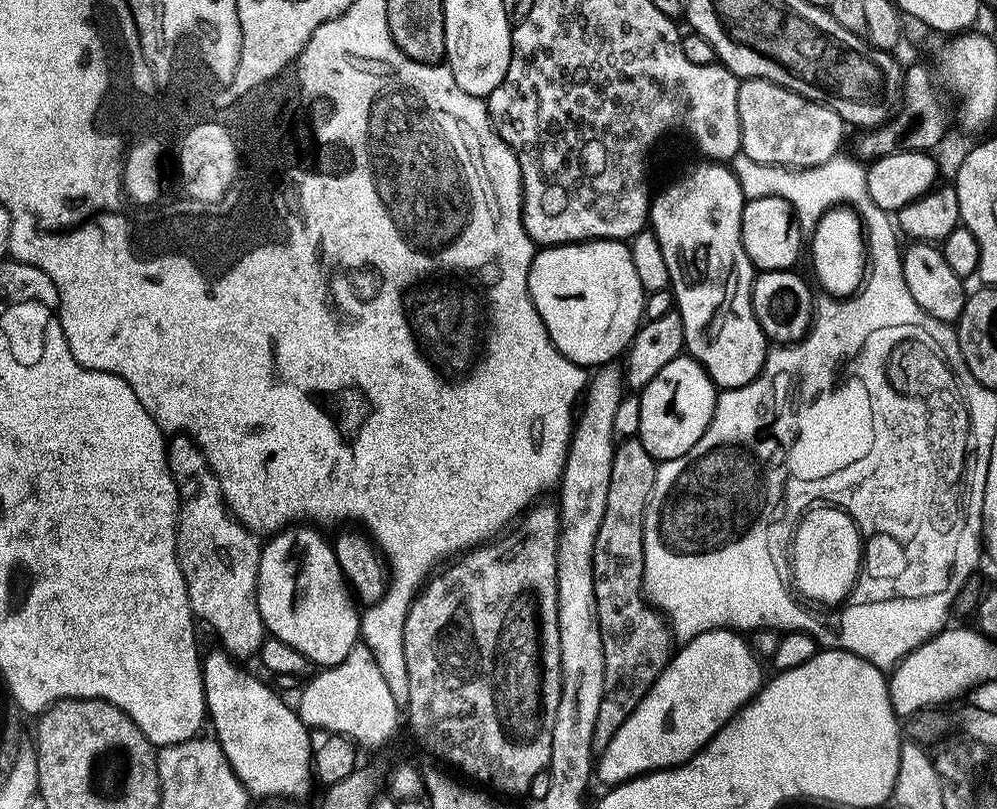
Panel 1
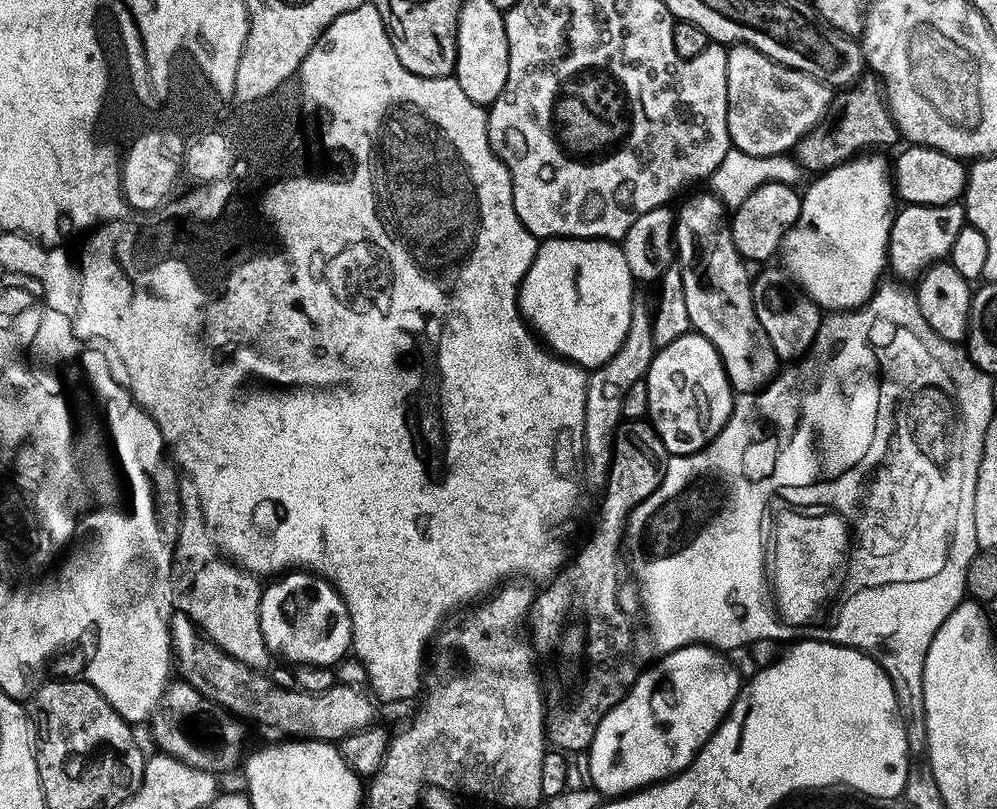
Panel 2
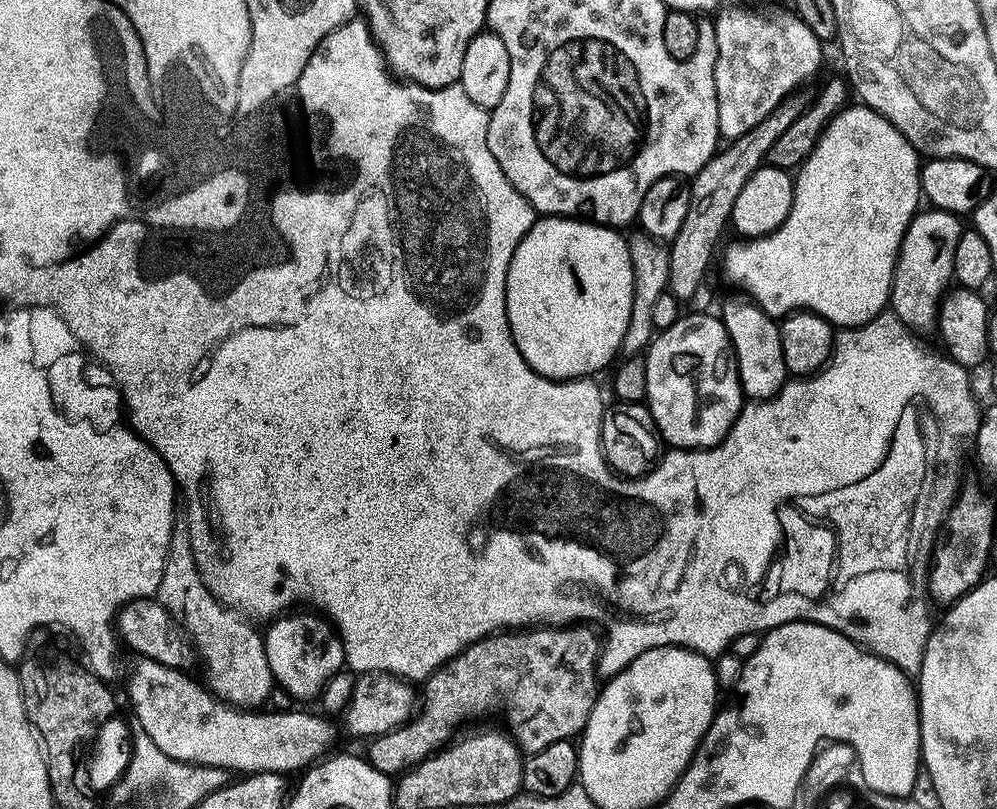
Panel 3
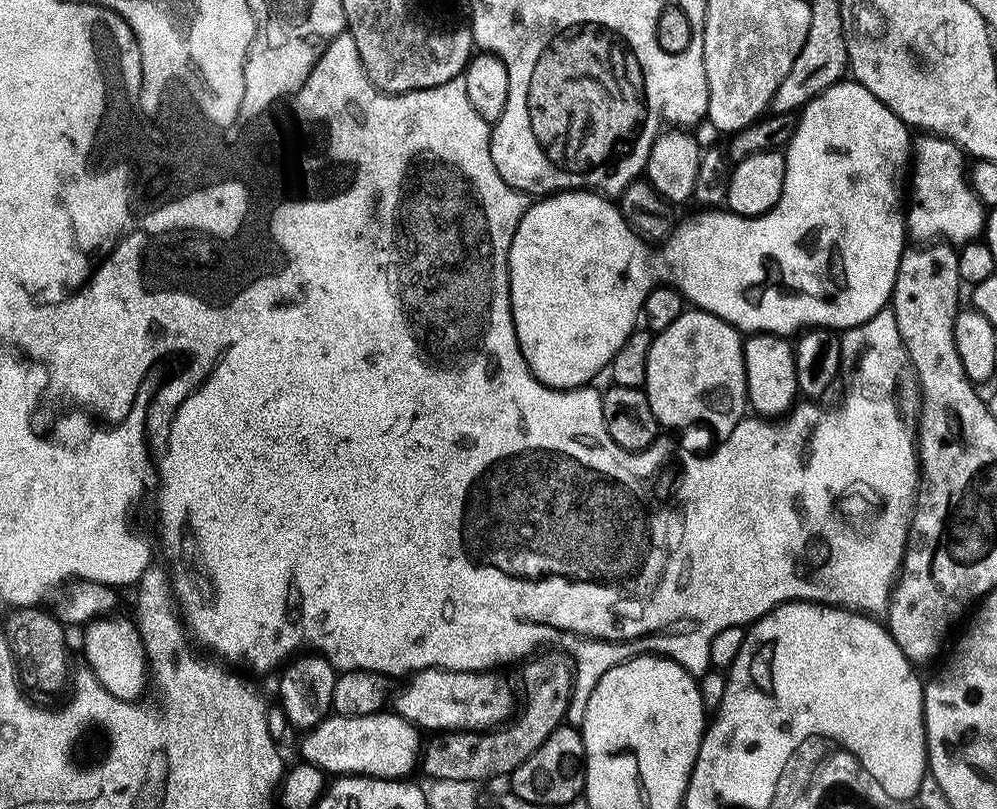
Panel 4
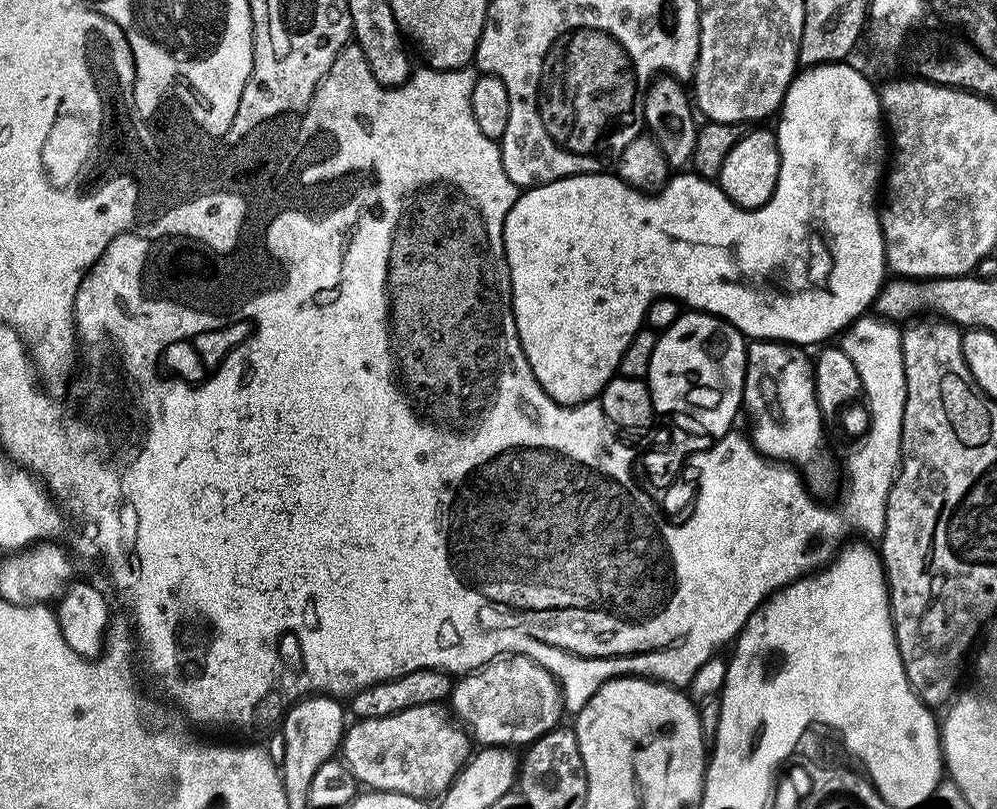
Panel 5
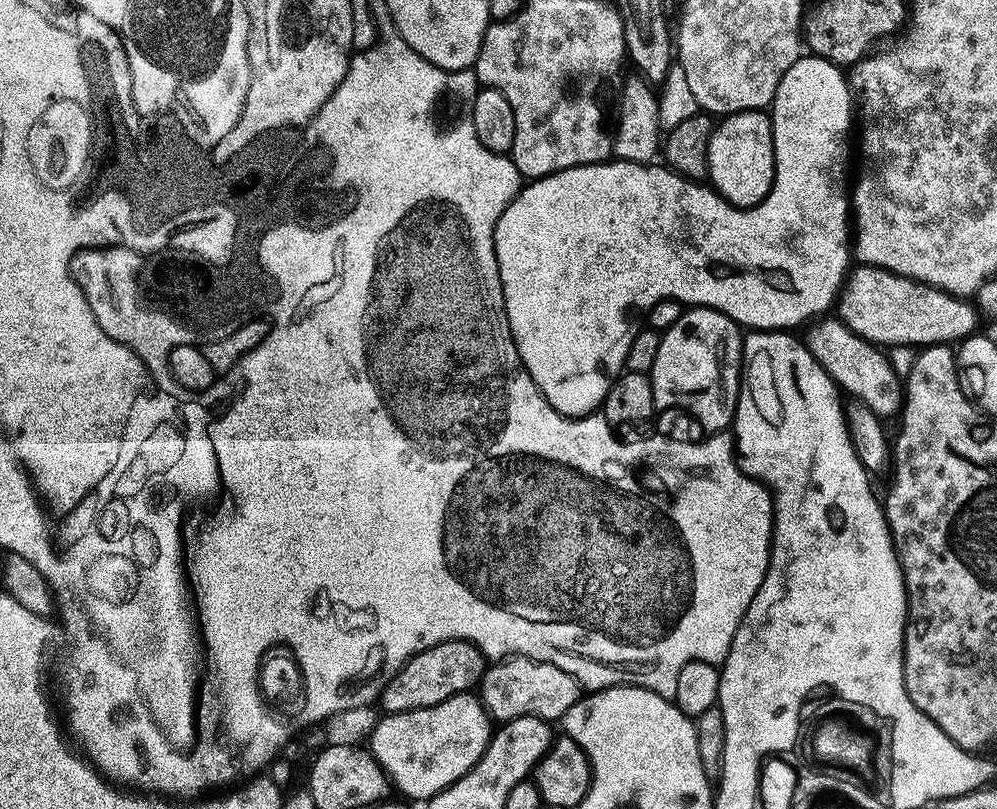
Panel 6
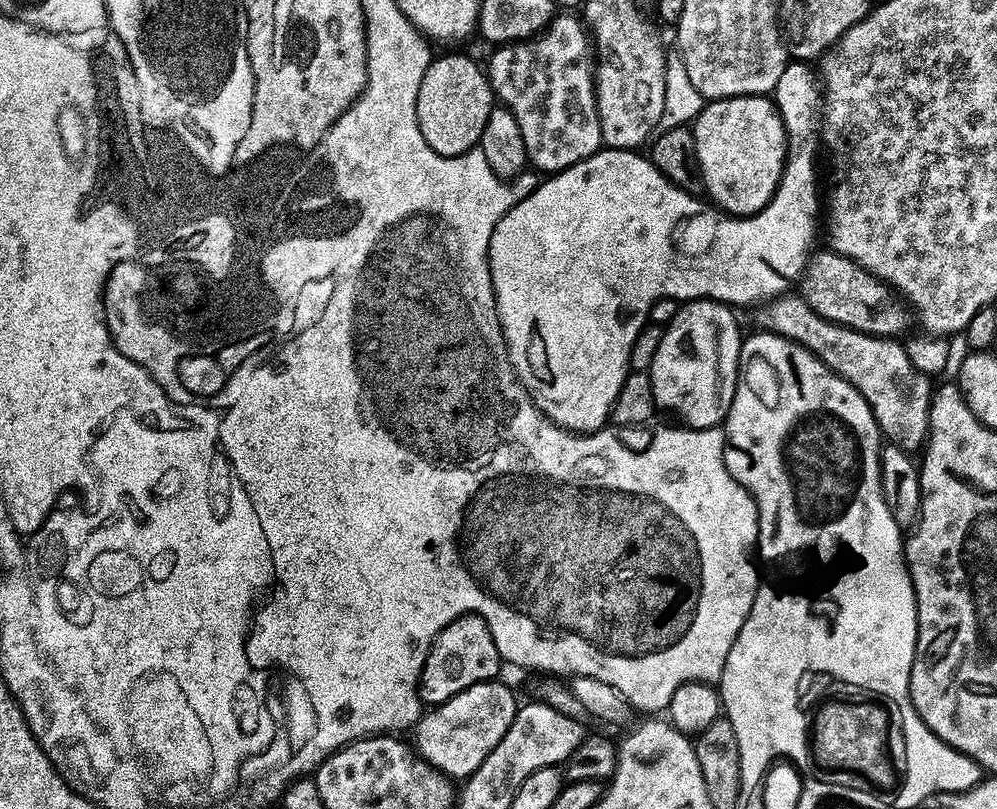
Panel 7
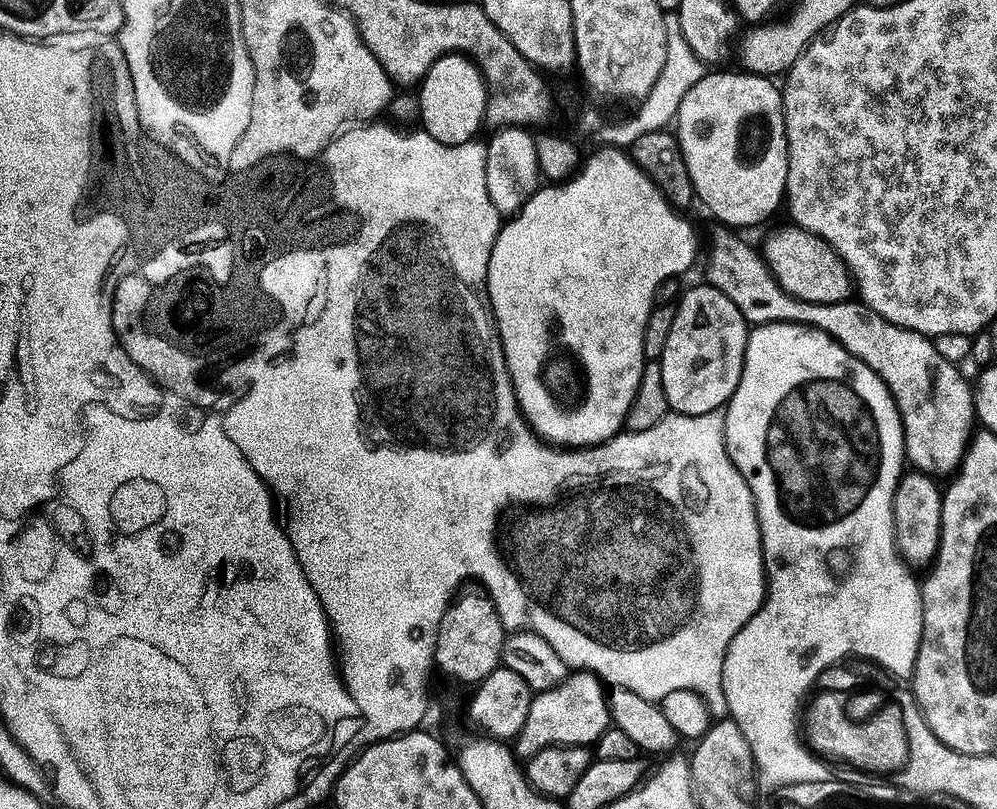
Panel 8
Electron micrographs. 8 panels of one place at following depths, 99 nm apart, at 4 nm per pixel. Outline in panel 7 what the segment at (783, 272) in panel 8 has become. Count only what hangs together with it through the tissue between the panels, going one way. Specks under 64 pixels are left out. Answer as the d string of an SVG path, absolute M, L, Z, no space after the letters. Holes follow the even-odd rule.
M831 250L817 251L813 255L808 271L804 273L802 281L802 299L822 318L826 318L835 324L841 324L847 328L853 328L856 332L865 332L868 336L883 336L885 338L903 337L903 332L911 324L914 324L914 313L907 303L888 284L879 280L874 274L870 274L860 264L855 264L850 258Z

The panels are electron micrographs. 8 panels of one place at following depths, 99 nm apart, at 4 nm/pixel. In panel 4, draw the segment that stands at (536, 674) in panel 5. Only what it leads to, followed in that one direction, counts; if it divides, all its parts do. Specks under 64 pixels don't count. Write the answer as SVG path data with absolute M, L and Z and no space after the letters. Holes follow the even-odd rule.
M439 668L417 672L405 683L409 684L401 692L399 689L395 693L394 711L425 733L480 734L485 730L499 729L513 719L518 708L518 696L512 693L511 686L502 677L492 675L491 671L446 672Z

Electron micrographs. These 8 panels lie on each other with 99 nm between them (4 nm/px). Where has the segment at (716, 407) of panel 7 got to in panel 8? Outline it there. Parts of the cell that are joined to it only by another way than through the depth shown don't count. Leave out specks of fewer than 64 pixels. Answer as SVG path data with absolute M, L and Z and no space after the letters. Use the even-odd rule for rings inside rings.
M711 286L703 287L692 288L681 298L676 308L674 330L670 330L670 342L666 342L664 356L658 361L662 370L662 386L666 386L668 407L677 416L701 416L721 411L732 401L744 373L750 325L726 294Z

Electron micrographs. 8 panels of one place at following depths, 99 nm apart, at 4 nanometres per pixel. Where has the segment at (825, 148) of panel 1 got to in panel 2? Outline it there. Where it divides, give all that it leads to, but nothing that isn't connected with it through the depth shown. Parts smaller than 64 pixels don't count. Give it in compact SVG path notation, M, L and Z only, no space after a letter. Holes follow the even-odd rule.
M732 46L728 48L728 65L726 66L726 86L728 87L728 129L732 147L748 155L766 158L783 156L791 153L804 136L825 123L824 115L833 107L834 96L820 81L782 66L766 54L753 48Z

